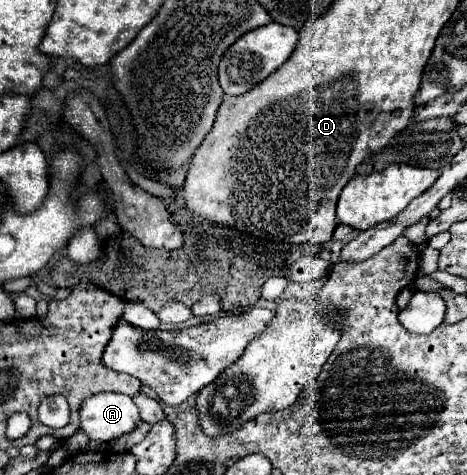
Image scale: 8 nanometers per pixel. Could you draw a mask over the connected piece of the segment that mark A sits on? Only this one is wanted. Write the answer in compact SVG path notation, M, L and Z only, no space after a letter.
M105 392L83 402L81 430L95 442L111 442L129 434L141 422L139 408L131 396Z

